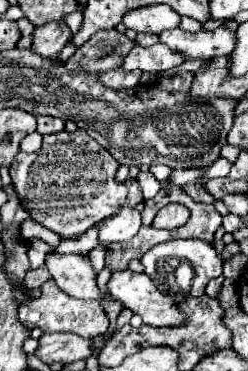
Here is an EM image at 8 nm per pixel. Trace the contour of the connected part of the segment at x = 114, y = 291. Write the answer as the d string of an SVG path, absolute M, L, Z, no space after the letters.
M131 270L113 272L107 282L107 292L125 308L139 314L149 326L179 326L185 322L175 302L159 292L147 274Z

